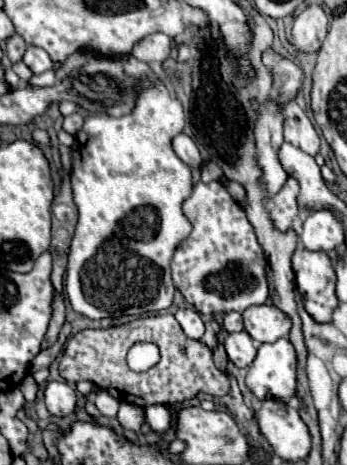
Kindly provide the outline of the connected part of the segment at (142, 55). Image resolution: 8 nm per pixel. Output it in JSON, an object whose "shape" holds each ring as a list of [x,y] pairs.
{"shape":[[[153,33],[139,41],[131,55],[143,63],[163,63],[171,53],[171,39],[163,33]]]}

